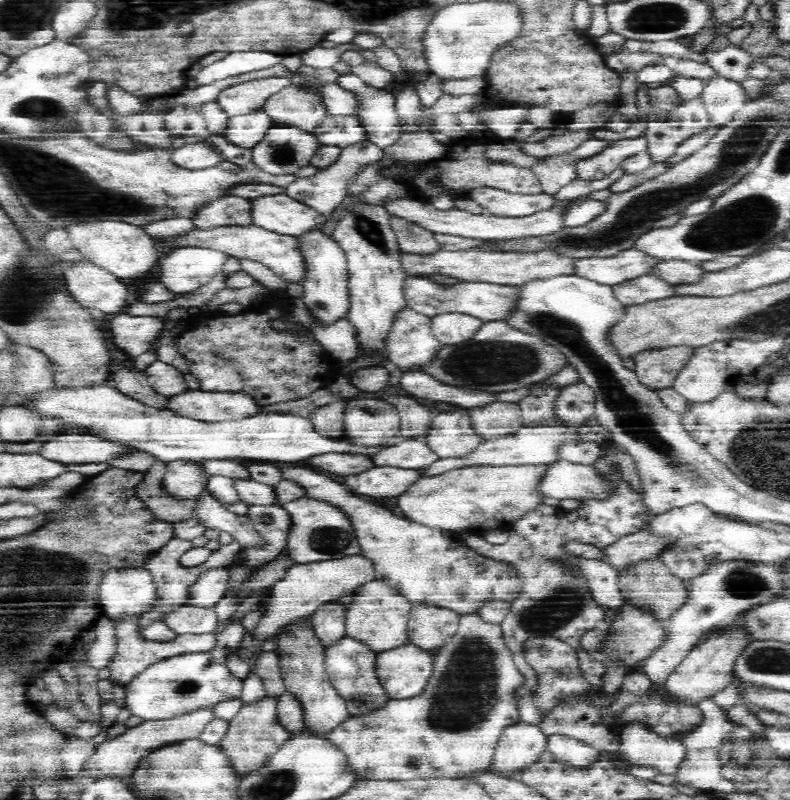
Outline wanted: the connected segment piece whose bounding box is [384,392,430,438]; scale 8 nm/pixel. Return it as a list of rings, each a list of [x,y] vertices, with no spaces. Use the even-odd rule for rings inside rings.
[[[386,392],[384,396],[386,402],[390,402],[400,410],[400,434],[402,436],[418,436],[424,434],[428,430],[430,424],[430,412],[426,406],[418,404],[414,398],[410,396],[402,396],[402,394],[394,394],[394,392]]]

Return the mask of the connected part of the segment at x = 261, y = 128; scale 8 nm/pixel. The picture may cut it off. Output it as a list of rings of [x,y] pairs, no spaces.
[[[262,109],[250,114],[229,117],[227,127],[222,136],[238,148],[254,148],[266,136],[267,130],[273,126],[270,117]]]

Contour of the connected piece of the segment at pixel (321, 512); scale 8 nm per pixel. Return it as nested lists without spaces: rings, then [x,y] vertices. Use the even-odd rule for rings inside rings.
[[[306,496],[288,500],[284,507],[293,518],[293,527],[287,540],[286,550],[294,563],[320,562],[361,555],[353,522],[347,512],[337,504],[332,504],[323,498]]]

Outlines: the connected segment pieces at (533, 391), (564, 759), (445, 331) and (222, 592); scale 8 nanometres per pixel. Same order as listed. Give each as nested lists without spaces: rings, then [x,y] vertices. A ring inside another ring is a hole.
[[[545,381],[530,385],[527,396],[518,402],[522,410],[523,424],[534,425],[546,416],[555,416],[553,403],[557,400],[558,390],[557,384],[548,384]]]
[[[560,732],[547,736],[547,750],[552,753],[554,761],[562,764],[588,765],[595,758],[584,744]]]
[[[456,313],[432,317],[433,334],[443,346],[453,347],[474,339],[484,324],[473,316]]]
[[[213,568],[191,586],[190,606],[202,608],[214,607],[220,598],[226,596],[226,590],[230,586],[230,572],[225,568]]]

